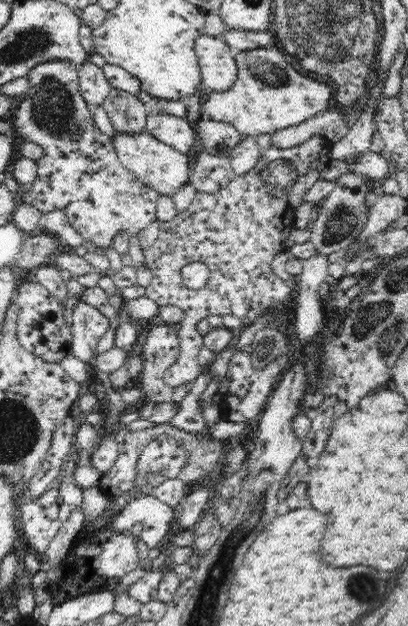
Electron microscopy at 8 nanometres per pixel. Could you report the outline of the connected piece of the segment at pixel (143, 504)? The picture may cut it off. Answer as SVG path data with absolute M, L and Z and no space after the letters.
M154 496L139 497L131 501L115 519L115 529L131 529L135 523L143 523L141 540L156 553L170 529L177 529L178 512Z

